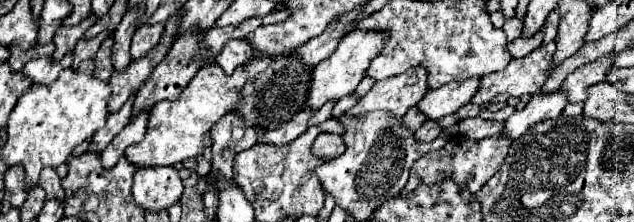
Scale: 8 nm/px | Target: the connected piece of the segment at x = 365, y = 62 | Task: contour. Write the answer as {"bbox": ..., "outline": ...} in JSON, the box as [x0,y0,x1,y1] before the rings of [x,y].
{"bbox":[307,30,389,110],"outline":[[[351,30],[349,34],[345,34],[337,46],[337,50],[325,58],[323,62],[319,62],[313,70],[313,82],[311,82],[311,90],[309,90],[309,98],[307,98],[307,106],[317,110],[319,106],[323,106],[329,100],[339,100],[341,96],[353,94],[359,86],[359,82],[365,76],[365,70],[369,68],[369,62],[373,58],[377,58],[377,54],[381,54],[381,50],[385,48],[385,42],[389,40],[389,34],[379,32],[379,30]]]}

